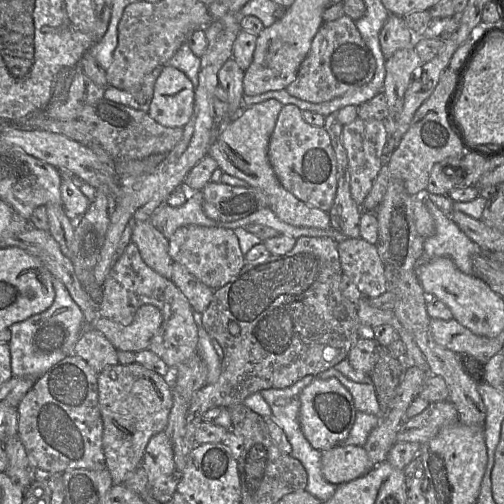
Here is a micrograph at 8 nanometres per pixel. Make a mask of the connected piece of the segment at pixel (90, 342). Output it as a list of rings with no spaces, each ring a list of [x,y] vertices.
[[[93,326],[86,327],[74,347],[74,354],[83,358],[99,373],[109,365],[118,364],[118,350]]]

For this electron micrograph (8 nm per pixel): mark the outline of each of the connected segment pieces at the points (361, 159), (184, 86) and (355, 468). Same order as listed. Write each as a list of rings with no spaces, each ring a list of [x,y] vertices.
[[[358,117],[352,123],[344,125],[342,140],[349,160],[351,196],[361,207],[383,166],[383,149],[387,142],[385,123]]]
[[[165,64],[154,84],[148,114],[166,127],[184,127],[194,110],[195,87],[179,69]]]
[[[337,445],[321,452],[322,476],[336,486],[355,480],[373,468],[363,446]]]

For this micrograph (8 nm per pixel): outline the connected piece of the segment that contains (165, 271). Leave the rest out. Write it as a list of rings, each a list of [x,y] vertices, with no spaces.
[[[150,220],[135,225],[131,242],[137,245],[143,261],[151,269],[171,280],[174,261],[169,255],[169,240]]]

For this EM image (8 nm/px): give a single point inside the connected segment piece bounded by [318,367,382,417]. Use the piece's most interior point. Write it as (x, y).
(364, 395)

